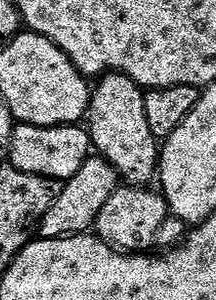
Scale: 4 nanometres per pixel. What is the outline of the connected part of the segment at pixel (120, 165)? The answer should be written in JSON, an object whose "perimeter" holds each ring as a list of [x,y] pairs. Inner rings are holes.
{"perimeter":[[[107,73],[93,84],[90,92],[90,107],[86,111],[84,126],[90,132],[91,148],[117,172],[119,180],[131,187],[145,187],[155,182],[158,174],[160,143],[148,129],[148,117],[144,117],[144,91],[129,78]]]}

